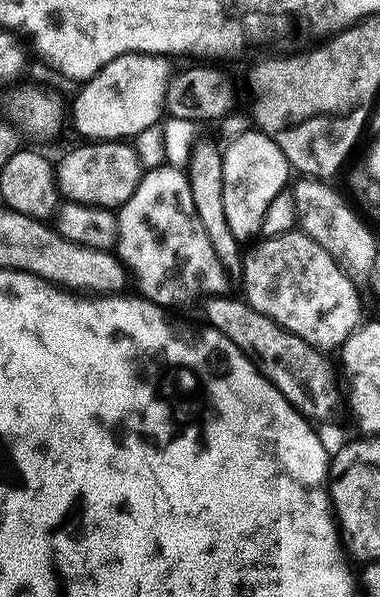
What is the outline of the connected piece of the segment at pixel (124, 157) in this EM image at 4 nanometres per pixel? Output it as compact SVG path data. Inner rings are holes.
M124 140L95 141L81 143L78 149L65 153L55 165L57 175L57 191L65 201L74 201L80 205L94 205L100 209L121 208L127 199L139 187L143 166L137 158L137 153L132 149L132 144Z

